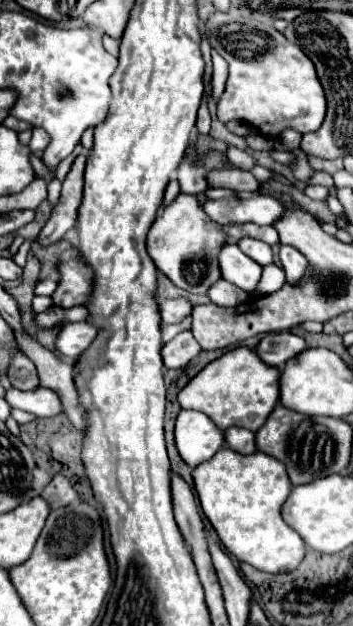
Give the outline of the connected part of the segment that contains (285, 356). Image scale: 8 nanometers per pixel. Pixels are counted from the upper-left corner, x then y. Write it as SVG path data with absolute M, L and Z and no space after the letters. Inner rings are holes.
M277 333L277 335L265 335L259 345L255 347L257 355L273 367L283 367L289 359L299 355L307 349L305 339L293 335L293 333Z

